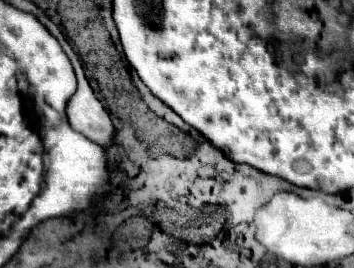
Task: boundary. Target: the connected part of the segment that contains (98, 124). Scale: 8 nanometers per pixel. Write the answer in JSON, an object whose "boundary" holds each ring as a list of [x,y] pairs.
{"boundary":[[[70,50],[68,58],[74,66],[74,74],[78,80],[78,88],[72,94],[72,98],[68,100],[68,120],[72,120],[74,130],[84,134],[92,142],[96,142],[100,146],[108,146],[108,142],[112,140],[110,116],[106,114],[100,100],[92,94],[92,88],[84,76],[78,56]]]}

